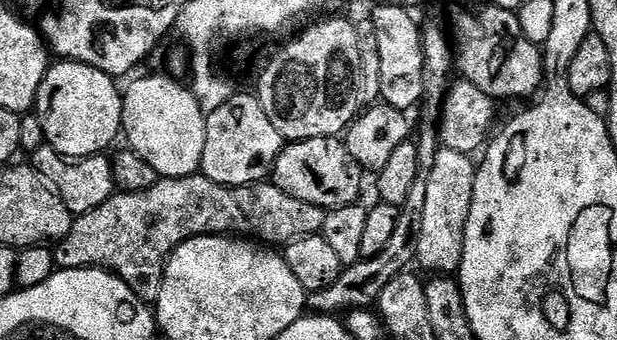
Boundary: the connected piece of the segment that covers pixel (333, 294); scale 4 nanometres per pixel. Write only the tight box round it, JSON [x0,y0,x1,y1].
[308,176,428,315]

